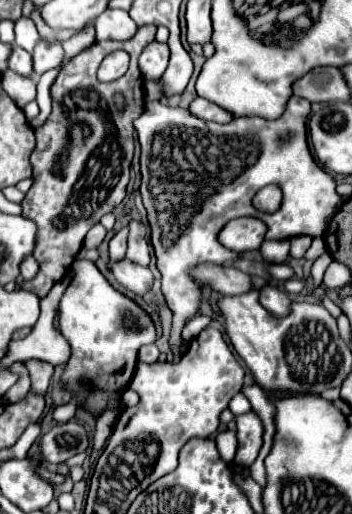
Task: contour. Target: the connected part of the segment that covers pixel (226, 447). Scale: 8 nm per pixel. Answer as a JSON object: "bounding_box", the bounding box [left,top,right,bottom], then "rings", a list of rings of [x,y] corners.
{"bounding_box":[217,431,237,463],"rings":[[[223,431],[217,435],[217,447],[221,453],[221,459],[231,463],[235,457],[235,449],[237,449],[237,437],[235,431]]]}

